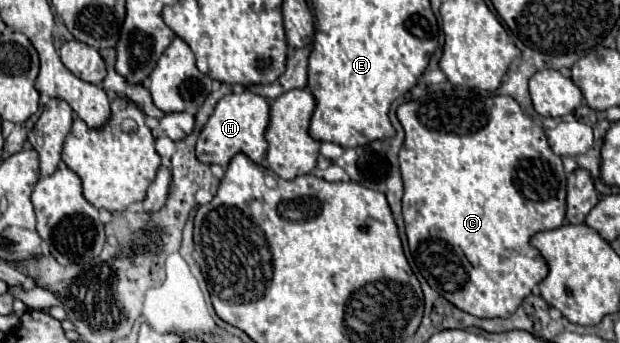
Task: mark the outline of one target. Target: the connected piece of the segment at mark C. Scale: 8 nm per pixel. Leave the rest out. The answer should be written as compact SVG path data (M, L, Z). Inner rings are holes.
M456 87L448 93L438 91L426 97L420 97L416 101L402 103L398 107L398 119L406 131L406 141L400 149L400 171L403 181L404 194L402 197L402 213L406 221L406 237L408 247L414 257L414 263L422 277L428 281L428 285L438 291L444 299L448 299L458 309L474 315L474 317L510 317L518 305L532 293L532 289L548 275L548 265L538 249L530 245L530 237L538 231L556 229L564 223L566 213L566 173L562 167L562 159L552 153L546 133L542 127L538 127L530 117L526 117L520 109L520 105L508 97L508 95L496 95L496 97L482 97L476 91L468 87Z

